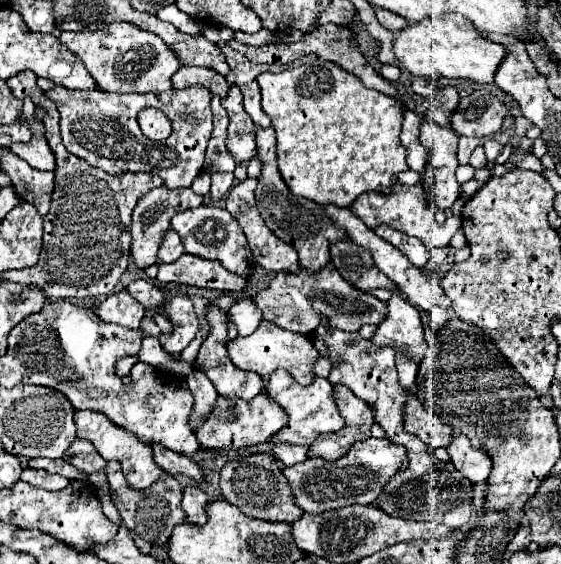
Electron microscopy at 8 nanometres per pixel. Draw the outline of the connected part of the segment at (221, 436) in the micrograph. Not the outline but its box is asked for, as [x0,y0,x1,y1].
[195,392,285,452]

